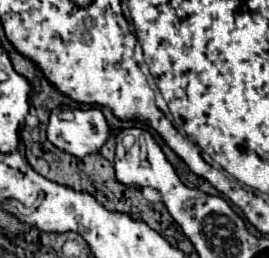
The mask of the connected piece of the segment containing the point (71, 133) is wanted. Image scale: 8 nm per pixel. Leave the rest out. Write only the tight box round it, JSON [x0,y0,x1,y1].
[49,109,109,157]

